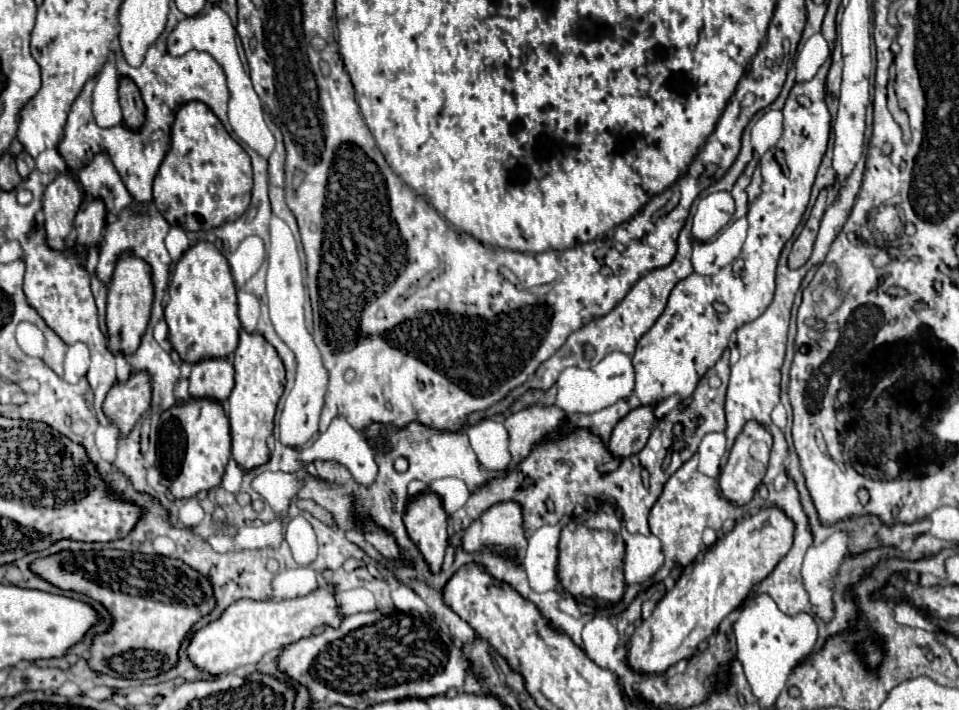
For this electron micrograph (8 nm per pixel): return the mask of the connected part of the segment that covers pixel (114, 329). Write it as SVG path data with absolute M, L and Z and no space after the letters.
M120 254L114 276L108 288L108 308L106 308L106 322L108 322L108 348L110 352L124 352L130 354L140 344L140 338L150 320L150 308L154 298L152 286L152 268L146 260L134 254Z

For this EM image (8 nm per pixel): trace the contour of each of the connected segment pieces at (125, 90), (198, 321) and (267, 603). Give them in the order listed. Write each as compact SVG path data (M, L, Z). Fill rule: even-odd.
M122 76L118 82L118 98L124 124L132 128L140 126L140 122L144 122L144 102L140 98L138 86L128 76Z
M208 240L194 242L174 266L168 304L164 308L164 320L170 330L172 348L186 362L196 362L204 354L216 354L216 358L228 356L238 346L238 302L236 282L230 274L224 250Z
M326 584L308 596L292 600L238 600L216 622L198 630L188 646L190 660L204 672L222 674L242 666L258 664L268 652L286 648L302 638L318 634L326 626L338 626L342 614L336 602L336 588Z

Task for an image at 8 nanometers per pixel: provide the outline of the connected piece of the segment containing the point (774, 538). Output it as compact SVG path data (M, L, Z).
M760 508L756 514L744 516L730 532L726 532L712 548L706 550L690 574L682 574L672 590L656 604L652 614L634 630L626 662L632 670L644 674L660 674L678 660L690 656L720 622L744 602L748 592L764 580L792 546L794 522L780 508Z

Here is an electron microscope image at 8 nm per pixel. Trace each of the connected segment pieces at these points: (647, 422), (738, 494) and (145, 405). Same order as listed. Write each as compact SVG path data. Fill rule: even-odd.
M638 406L634 410L630 410L614 426L608 448L612 450L612 454L622 456L622 458L638 454L644 448L644 444L648 442L654 422L656 422L654 406Z
M756 420L746 422L746 426L742 428L742 432L738 434L730 456L720 472L720 492L730 500L736 502L738 506L746 504L752 500L752 494L756 490L756 486L762 482L764 474L766 474L766 466L768 466L768 456L770 456L770 448L772 448L772 434L766 426L762 426Z
M146 370L134 372L126 382L116 382L104 400L106 416L118 424L122 434L128 434L140 416L150 408L152 382Z

